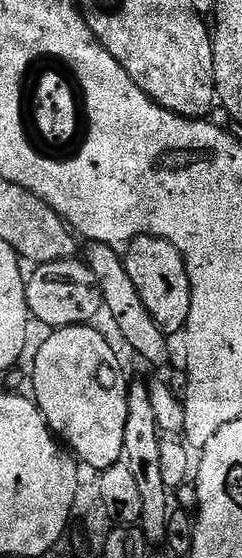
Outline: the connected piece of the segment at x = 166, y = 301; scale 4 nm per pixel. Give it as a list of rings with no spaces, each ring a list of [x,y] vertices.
[[[136,236],[128,241],[123,259],[127,274],[131,274],[131,282],[135,282],[135,290],[139,290],[139,298],[143,298],[143,306],[155,318],[155,322],[161,327],[162,332],[185,332],[185,323],[189,321],[191,304],[193,302],[193,290],[189,267],[185,264],[183,254],[170,240],[164,240],[158,236]]]

